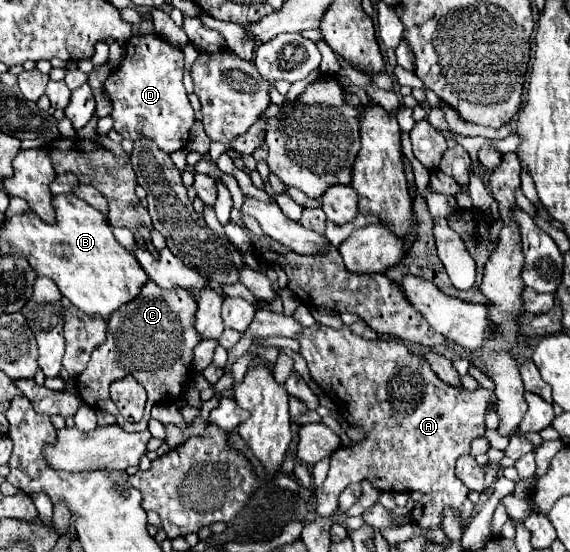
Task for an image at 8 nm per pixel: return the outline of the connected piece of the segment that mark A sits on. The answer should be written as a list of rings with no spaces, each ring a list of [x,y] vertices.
[[[315,324],[311,328],[305,328],[301,338],[297,340],[301,344],[301,356],[307,360],[307,366],[311,370],[311,378],[335,402],[335,406],[341,408],[343,420],[347,420],[349,424],[357,424],[367,432],[367,438],[363,442],[355,444],[351,450],[337,450],[331,456],[331,466],[325,482],[313,490],[315,512],[319,516],[333,514],[337,510],[337,498],[345,486],[369,480],[375,488],[385,492],[421,492],[423,498],[411,510],[411,518],[423,528],[441,526],[441,516],[445,508],[459,512],[459,516],[467,522],[475,506],[467,498],[469,489],[461,484],[461,480],[455,478],[455,460],[461,454],[469,452],[469,444],[473,438],[485,434],[485,414],[489,408],[495,408],[495,394],[485,388],[453,388],[451,384],[445,384],[429,368],[429,364],[423,358],[415,356],[405,344],[383,338],[377,342],[369,342],[361,336],[355,336],[349,326],[333,330],[329,326]]]

